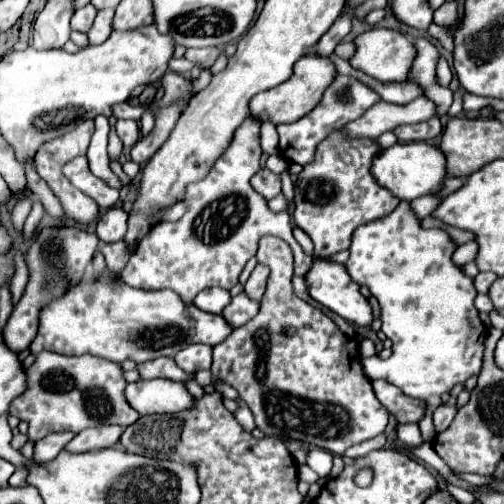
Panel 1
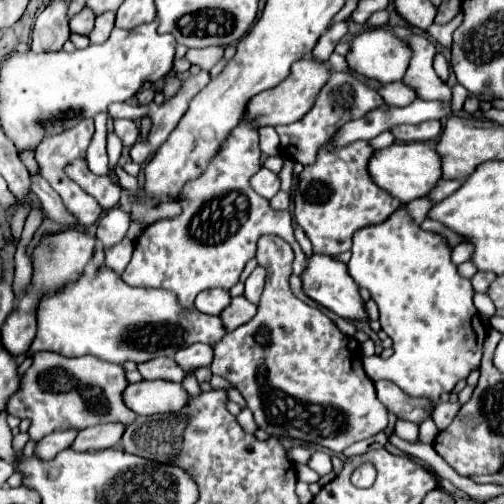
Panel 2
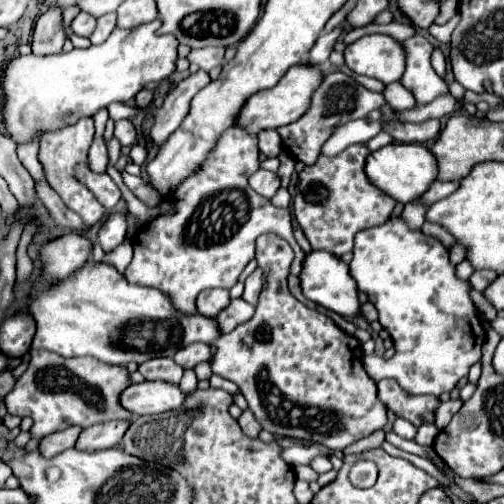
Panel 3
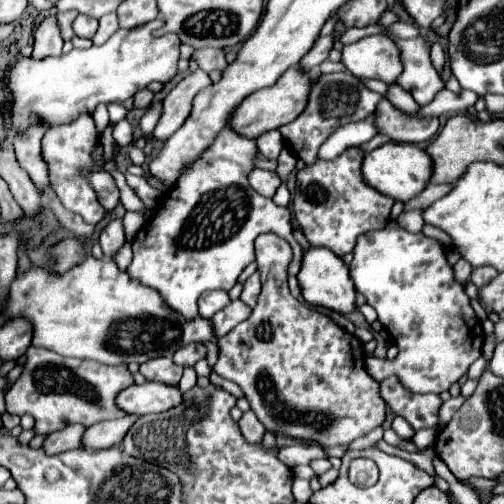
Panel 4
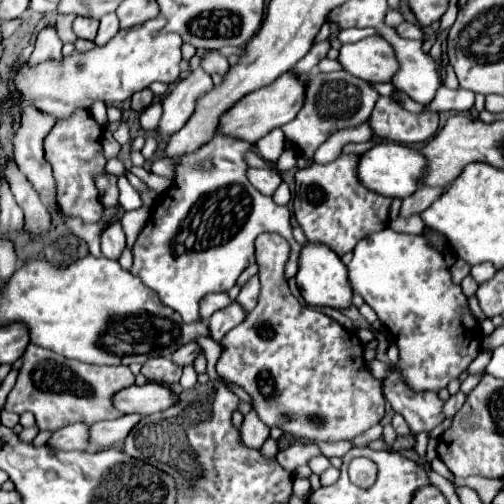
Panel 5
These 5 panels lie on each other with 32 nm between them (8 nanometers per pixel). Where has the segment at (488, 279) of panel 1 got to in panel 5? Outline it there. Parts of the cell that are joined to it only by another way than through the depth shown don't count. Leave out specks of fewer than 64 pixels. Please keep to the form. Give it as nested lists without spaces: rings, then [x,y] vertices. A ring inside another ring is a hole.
[[[480,264],[480,266],[474,266],[470,274],[472,274],[472,278],[480,285],[494,277],[496,272],[497,270],[492,264]]]

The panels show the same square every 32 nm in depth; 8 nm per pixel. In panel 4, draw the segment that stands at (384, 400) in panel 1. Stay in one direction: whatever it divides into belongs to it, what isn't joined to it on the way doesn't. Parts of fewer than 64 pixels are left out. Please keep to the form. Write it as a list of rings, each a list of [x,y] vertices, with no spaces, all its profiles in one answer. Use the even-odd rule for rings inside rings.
[[[390,376],[380,382],[380,396],[386,400],[390,410],[406,418],[414,430],[438,424],[438,410],[442,400],[436,394],[412,394],[402,388],[396,376]]]

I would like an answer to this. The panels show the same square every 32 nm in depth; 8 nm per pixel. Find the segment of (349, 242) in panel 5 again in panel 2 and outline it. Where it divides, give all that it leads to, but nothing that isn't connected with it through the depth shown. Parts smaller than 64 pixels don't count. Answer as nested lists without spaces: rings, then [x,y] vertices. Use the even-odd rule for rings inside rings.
[[[358,140],[344,148],[328,150],[328,142],[320,148],[316,162],[304,166],[298,176],[294,190],[294,218],[298,226],[312,240],[316,254],[336,256],[350,250],[352,236],[358,228],[378,224],[386,220],[400,202],[378,188],[368,174],[368,160],[374,154],[374,148],[368,140]]]

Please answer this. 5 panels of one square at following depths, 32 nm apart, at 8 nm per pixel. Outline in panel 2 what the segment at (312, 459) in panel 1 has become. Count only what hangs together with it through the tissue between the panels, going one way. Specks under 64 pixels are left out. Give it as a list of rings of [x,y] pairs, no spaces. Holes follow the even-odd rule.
[[[316,450],[316,452],[312,454],[312,458],[308,460],[308,466],[310,466],[314,472],[318,472],[320,476],[324,476],[324,474],[332,472],[330,454],[328,454],[328,452],[322,452],[322,450]]]

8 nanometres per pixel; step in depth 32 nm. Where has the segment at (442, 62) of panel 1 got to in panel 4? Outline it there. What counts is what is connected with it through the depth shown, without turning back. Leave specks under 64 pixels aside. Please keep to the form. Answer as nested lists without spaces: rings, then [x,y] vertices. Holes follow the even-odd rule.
[[[435,43],[430,49],[430,57],[436,70],[441,73],[445,64],[445,53],[440,43]]]

